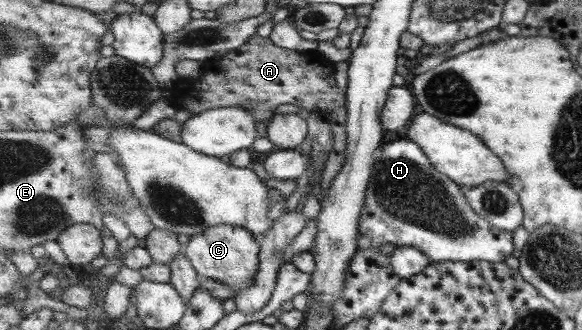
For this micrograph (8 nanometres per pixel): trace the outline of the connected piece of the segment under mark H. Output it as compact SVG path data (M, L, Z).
M407 138L387 143L375 162L359 217L359 251L392 244L417 248L433 263L505 262L515 250L513 232L495 228L479 216L464 192L433 166L417 143Z

